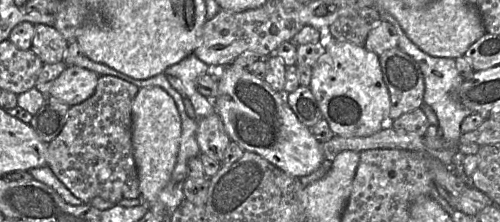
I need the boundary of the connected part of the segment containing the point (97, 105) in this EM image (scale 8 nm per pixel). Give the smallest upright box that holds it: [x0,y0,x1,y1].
[46,75,139,204]

